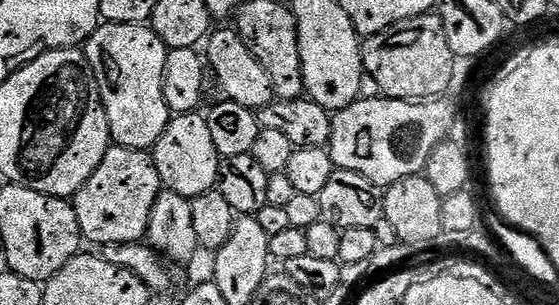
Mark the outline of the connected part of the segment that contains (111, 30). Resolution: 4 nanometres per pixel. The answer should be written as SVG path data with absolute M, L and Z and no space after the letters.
M102 22L86 41L84 51L98 83L111 141L119 148L153 149L172 119L164 98L166 43L146 24Z

